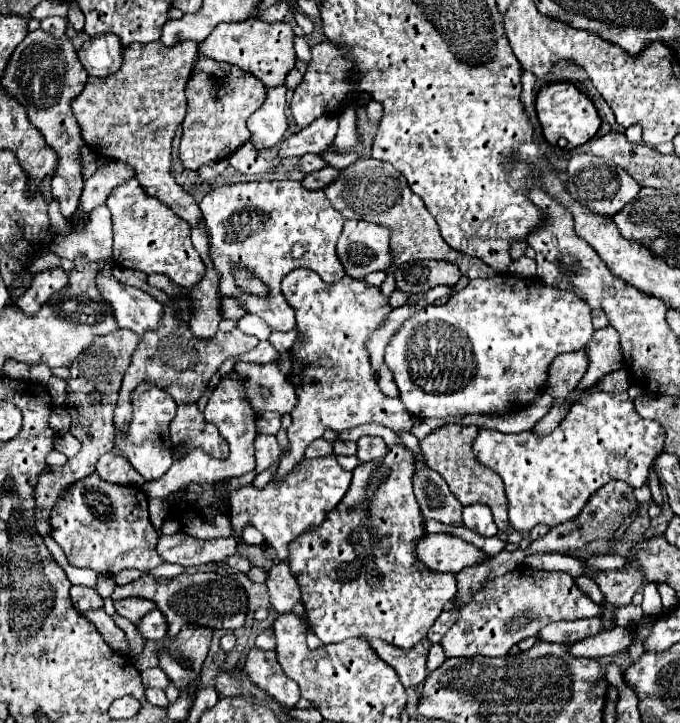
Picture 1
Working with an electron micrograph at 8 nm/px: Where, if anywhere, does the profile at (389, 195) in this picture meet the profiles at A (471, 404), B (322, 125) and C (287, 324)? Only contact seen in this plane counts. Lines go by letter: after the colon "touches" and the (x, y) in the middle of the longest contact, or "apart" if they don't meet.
A: touches (482, 277)
B: apart
C: touches (332, 205)

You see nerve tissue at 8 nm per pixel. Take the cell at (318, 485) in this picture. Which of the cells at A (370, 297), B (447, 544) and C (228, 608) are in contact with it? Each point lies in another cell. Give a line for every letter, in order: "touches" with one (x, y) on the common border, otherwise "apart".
A: touches (291, 470)
B: apart
C: apart

